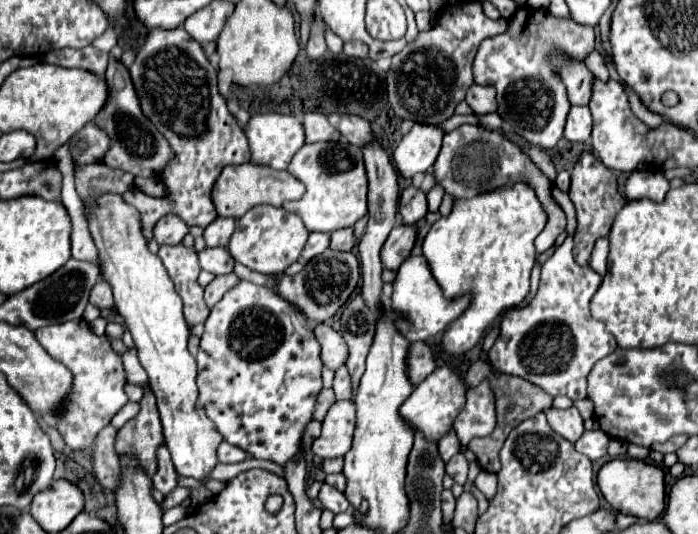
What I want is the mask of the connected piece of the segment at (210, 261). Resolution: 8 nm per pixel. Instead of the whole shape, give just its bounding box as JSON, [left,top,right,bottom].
[199,246,235,276]

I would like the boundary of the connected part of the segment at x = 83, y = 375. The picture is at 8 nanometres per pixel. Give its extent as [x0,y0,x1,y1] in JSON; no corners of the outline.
[35,318,129,450]

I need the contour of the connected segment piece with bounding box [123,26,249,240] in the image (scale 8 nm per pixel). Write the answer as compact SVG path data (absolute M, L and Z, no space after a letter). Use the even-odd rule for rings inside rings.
M179 26L169 32L159 28L149 30L135 62L129 66L129 74L143 114L169 140L173 158L159 174L167 190L163 198L151 198L137 189L130 189L123 194L124 200L141 212L147 240L153 238L157 220L167 214L179 216L187 226L209 226L217 218L211 200L211 188L217 176L229 164L249 162L245 134L217 92L217 70L205 58L203 46L191 40L185 28Z

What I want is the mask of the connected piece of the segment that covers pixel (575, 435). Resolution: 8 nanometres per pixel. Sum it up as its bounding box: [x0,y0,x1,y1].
[547,406,585,442]

